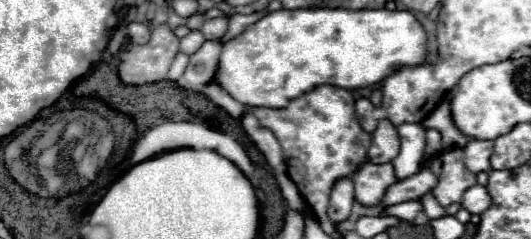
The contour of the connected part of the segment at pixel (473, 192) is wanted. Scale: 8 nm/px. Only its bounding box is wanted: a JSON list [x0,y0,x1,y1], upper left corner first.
[462,184,492,214]

